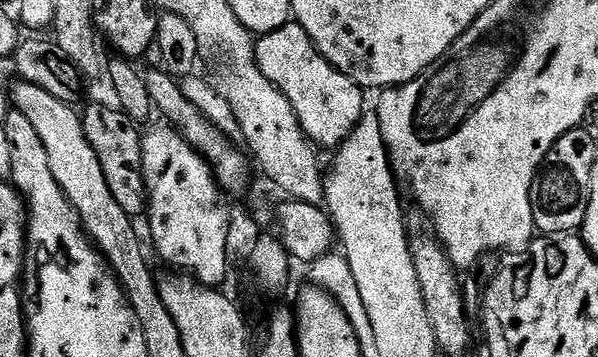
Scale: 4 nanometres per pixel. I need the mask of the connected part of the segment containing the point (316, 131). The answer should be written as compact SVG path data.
M291 21L280 29L269 31L256 43L258 67L288 97L292 109L297 113L302 132L319 148L337 149L361 122L363 88L350 76L339 71L318 51L302 26Z

